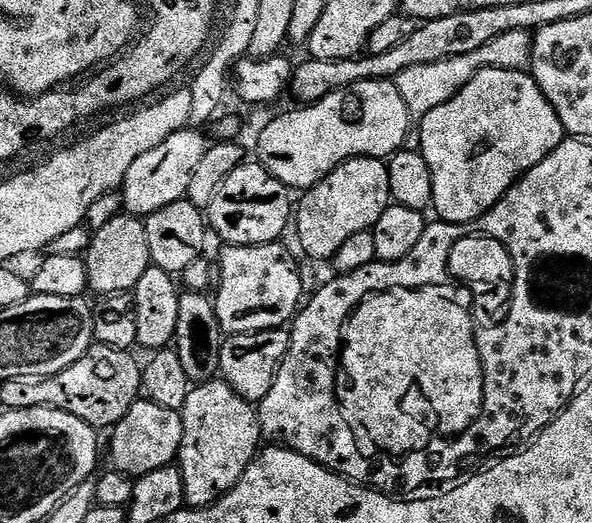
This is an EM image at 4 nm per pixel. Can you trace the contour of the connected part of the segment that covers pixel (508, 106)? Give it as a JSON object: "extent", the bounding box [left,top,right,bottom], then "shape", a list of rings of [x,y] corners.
{"extent":[418,67,566,223],"shape":[[[487,67],[478,72],[461,91],[454,97],[450,97],[450,101],[446,101],[446,105],[438,105],[438,109],[430,109],[430,113],[426,113],[426,117],[419,120],[418,130],[420,133],[418,150],[424,156],[426,165],[430,165],[430,177],[434,177],[432,207],[440,214],[437,216],[445,223],[476,223],[479,221],[519,179],[524,178],[526,172],[534,169],[534,165],[541,163],[550,153],[554,153],[554,149],[558,149],[558,145],[563,143],[566,138],[562,121],[558,121],[558,113],[554,113],[550,101],[546,101],[542,89],[538,89],[531,74],[527,70],[511,71],[501,67]]]}

